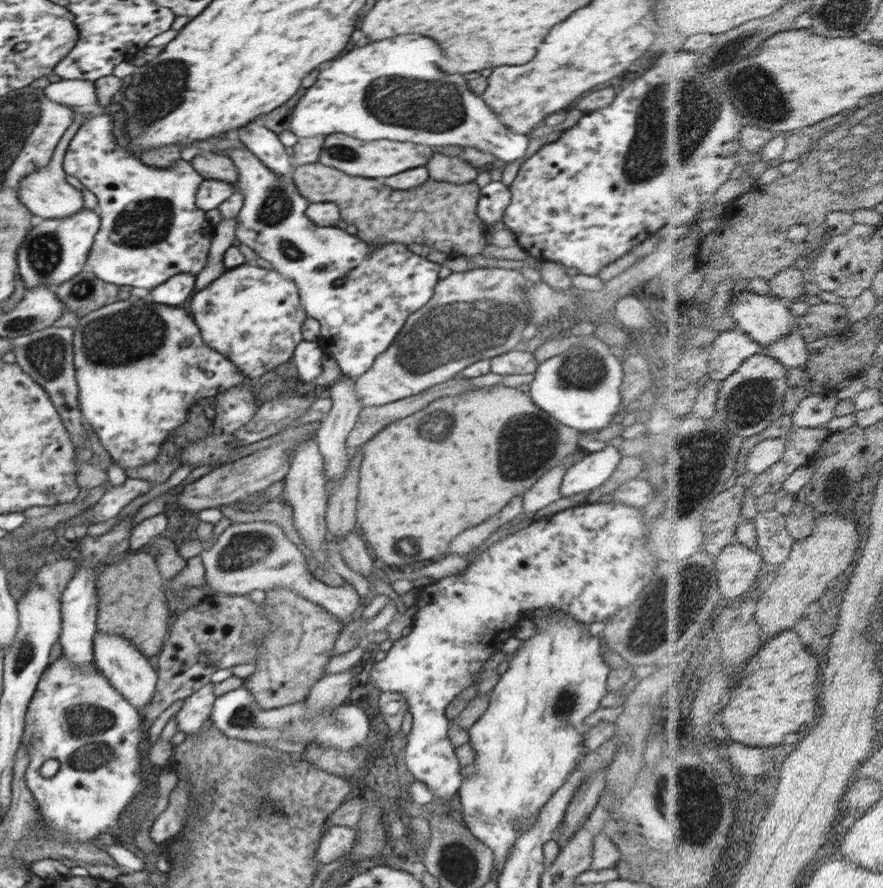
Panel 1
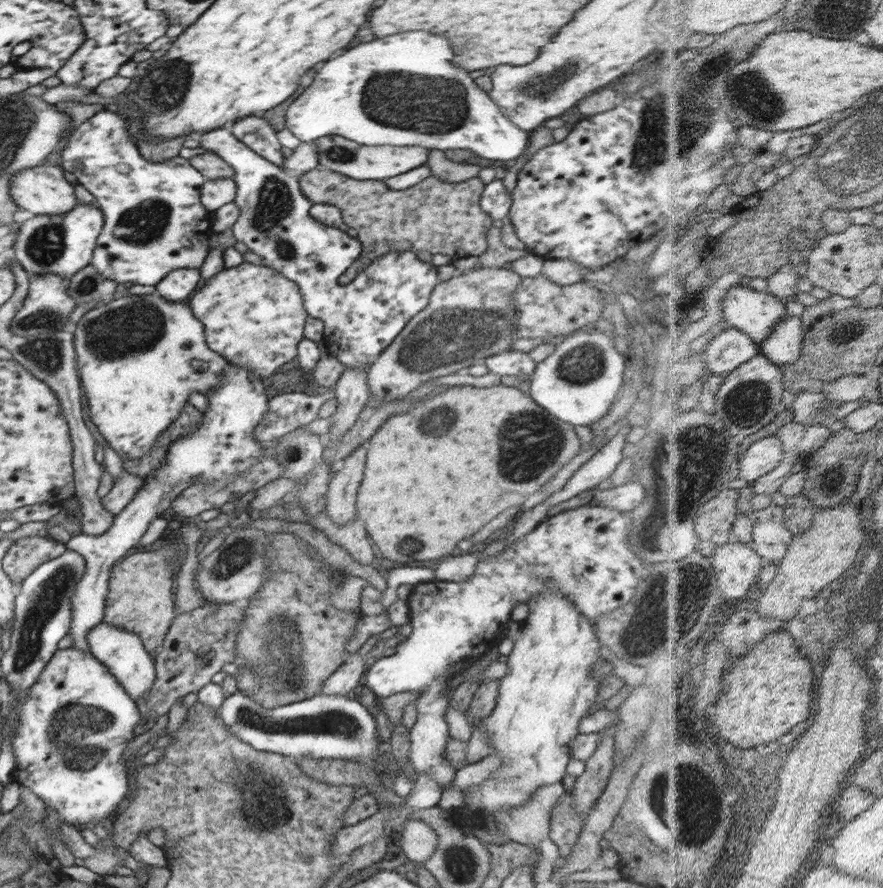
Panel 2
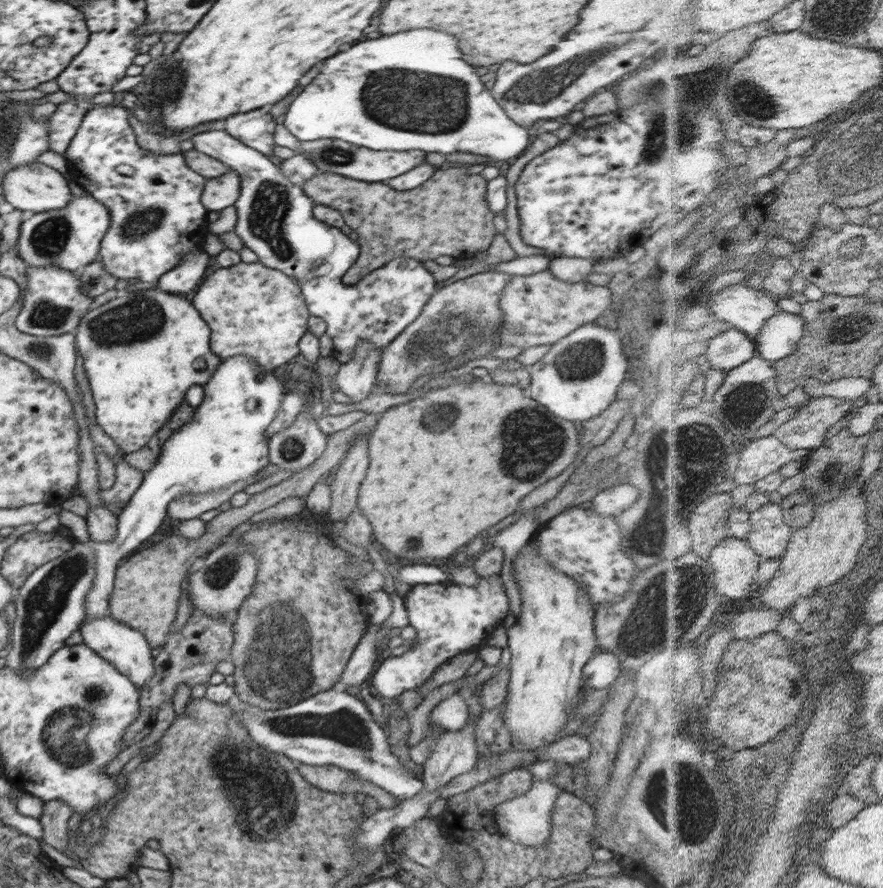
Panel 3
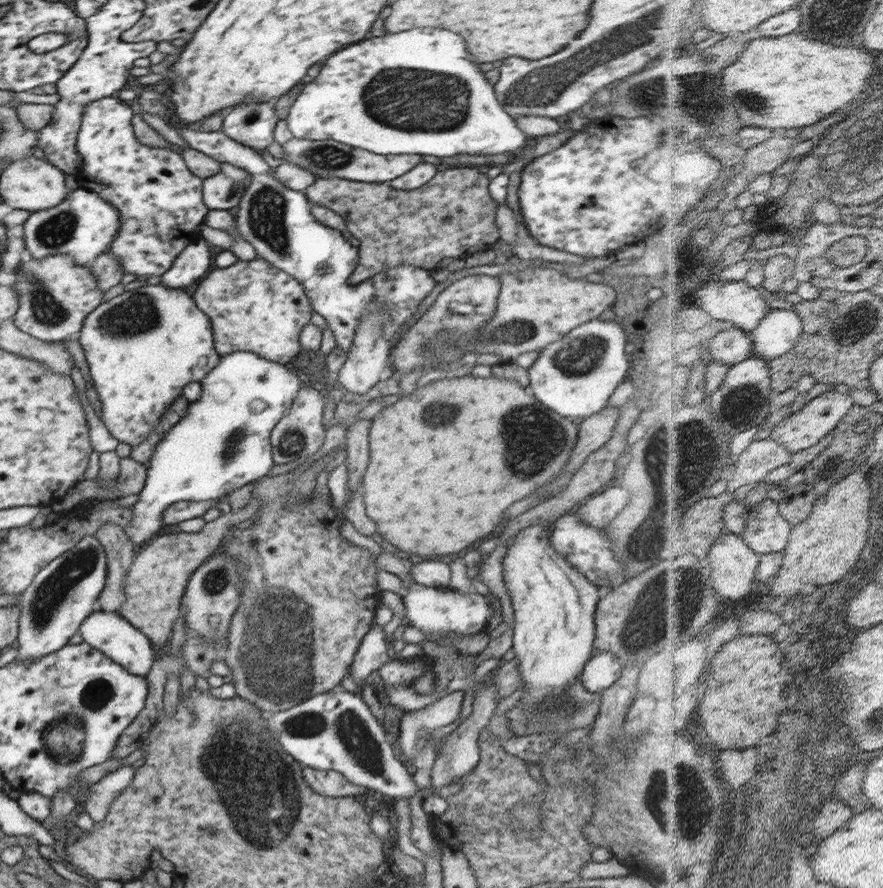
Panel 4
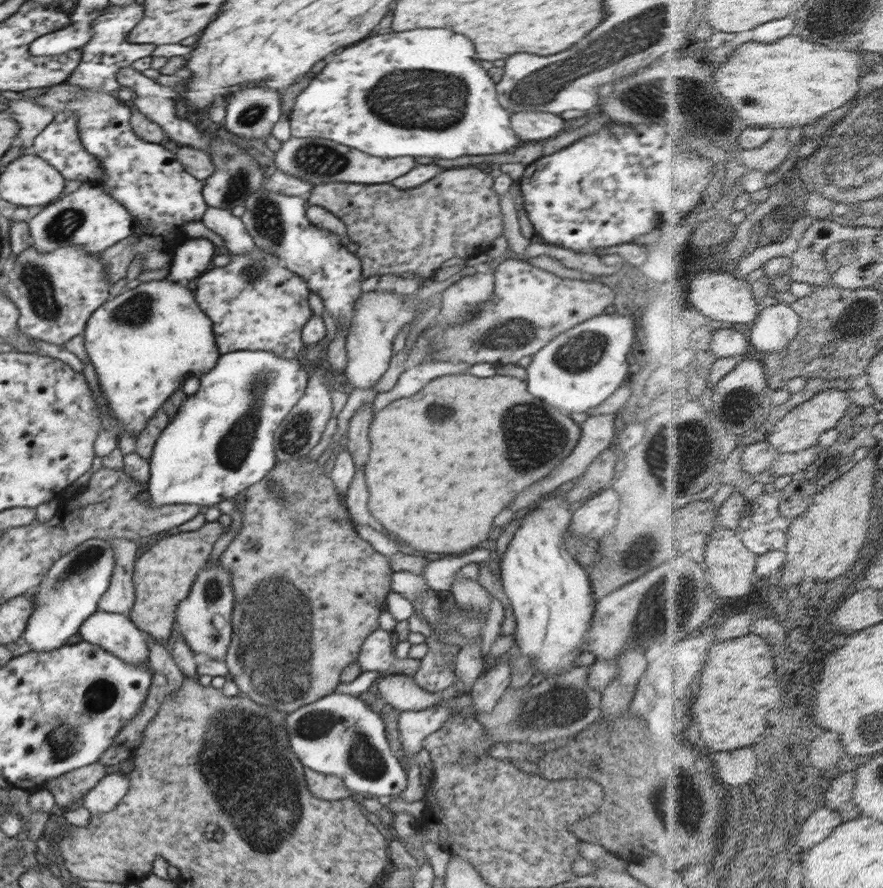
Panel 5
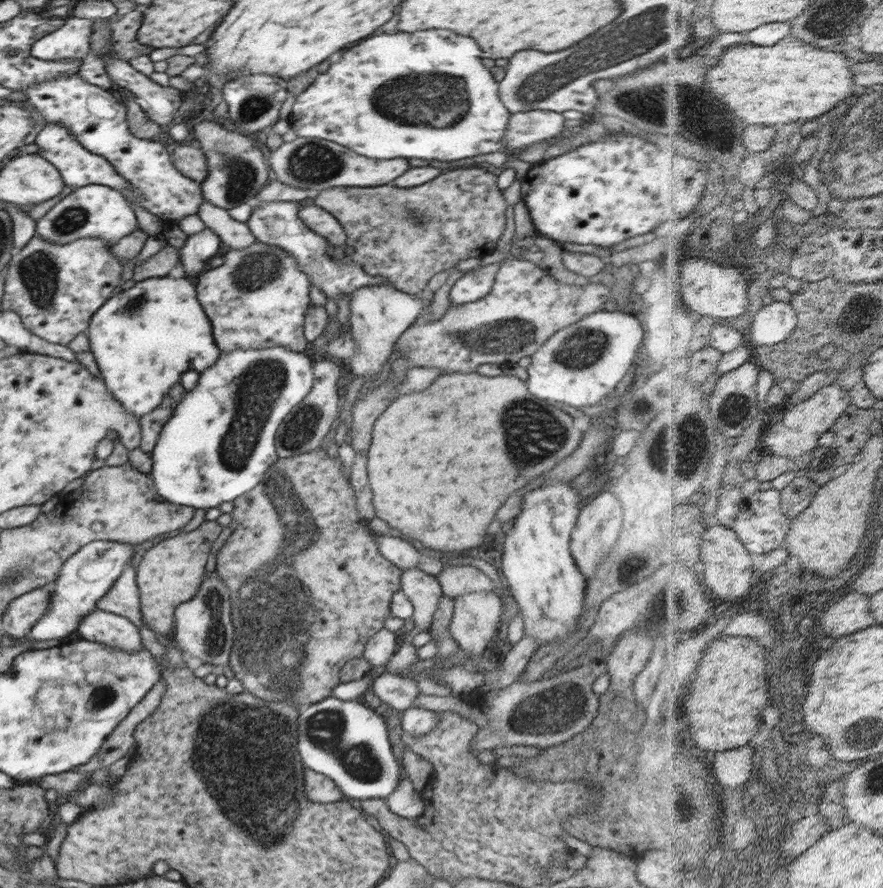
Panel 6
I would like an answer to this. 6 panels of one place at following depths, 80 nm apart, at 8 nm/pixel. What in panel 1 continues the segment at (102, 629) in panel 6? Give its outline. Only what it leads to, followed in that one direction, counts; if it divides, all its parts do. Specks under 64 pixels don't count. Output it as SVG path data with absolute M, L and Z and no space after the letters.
M97 630L93 638L93 655L95 665L130 704L141 710L152 700L157 685L157 672L150 665L149 658L130 639Z

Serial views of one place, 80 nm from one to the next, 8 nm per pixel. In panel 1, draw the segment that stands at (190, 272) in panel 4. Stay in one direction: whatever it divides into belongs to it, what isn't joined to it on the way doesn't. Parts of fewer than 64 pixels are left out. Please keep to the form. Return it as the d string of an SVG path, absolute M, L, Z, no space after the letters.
M178 273L153 288L148 297L163 305L180 307L184 304L184 300L189 300L194 290L194 282L196 282L194 275Z

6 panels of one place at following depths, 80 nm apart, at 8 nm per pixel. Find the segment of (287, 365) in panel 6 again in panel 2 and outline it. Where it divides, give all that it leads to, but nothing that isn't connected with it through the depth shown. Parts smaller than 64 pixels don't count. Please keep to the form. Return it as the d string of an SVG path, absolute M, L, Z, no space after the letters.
M232 364L220 376L218 386L210 389L208 410L203 412L204 422L199 424L191 433L186 433L178 440L170 443L166 455L166 466L157 470L152 476L145 479L146 484L138 491L134 498L114 518L110 530L100 536L88 536L81 533L67 542L67 548L79 552L86 559L84 576L78 584L74 584L72 599L72 625L69 634L74 637L71 647L88 652L86 642L87 632L104 619L105 600L109 593L109 580L113 566L122 556L137 546L144 536L151 522L162 516L160 502L184 482L212 483L233 479L238 473L248 471L267 452L262 448L260 441L254 437L255 428L261 423L268 411L268 390L263 378Z

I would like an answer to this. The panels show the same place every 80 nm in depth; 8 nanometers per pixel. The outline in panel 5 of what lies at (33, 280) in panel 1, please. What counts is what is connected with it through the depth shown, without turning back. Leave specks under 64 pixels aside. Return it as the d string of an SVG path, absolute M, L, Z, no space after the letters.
M86 182L78 190L46 205L37 215L29 220L32 247L40 252L52 252L57 248L80 245L83 251L91 255L99 255L113 244L120 243L122 239L132 236L134 233L134 220L132 215L114 197L111 197L108 190L98 183Z

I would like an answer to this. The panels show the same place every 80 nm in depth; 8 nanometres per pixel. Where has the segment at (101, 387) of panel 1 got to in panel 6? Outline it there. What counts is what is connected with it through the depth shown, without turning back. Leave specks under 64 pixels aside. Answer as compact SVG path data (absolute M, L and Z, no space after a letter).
M166 275L165 277L154 277L151 279L141 280L135 283L131 288L125 289L117 295L110 297L92 315L88 328L90 352L92 352L94 359L98 364L100 376L102 377L102 380L104 380L106 388L111 392L110 394L112 394L112 398L114 398L114 400L118 402L126 412L130 412L136 420L140 420L142 416L150 414L150 412L154 411L158 406L160 406L160 404L162 404L162 400L164 400L168 392L171 392L173 388L180 383L182 374L189 371L195 371L199 374L200 372L212 367L218 361L220 350L218 350L216 344L214 344L215 339L212 338L213 328L210 324L210 319L206 318L202 306L198 304L198 298L196 298L196 286L194 286L192 281L190 281L189 278L186 278L186 276L182 278L171 278Z

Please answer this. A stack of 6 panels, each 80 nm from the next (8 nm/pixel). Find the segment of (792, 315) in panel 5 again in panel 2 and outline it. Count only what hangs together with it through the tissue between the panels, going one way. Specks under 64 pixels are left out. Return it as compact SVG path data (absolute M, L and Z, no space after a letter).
M788 314L777 324L774 334L762 344L762 353L780 366L796 364L804 358L804 342L803 317Z

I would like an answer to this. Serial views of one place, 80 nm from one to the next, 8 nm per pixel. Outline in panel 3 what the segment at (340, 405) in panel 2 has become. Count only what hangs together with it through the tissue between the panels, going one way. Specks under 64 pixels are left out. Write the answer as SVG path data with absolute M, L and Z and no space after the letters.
M370 342L358 344L358 352L354 352L353 360L342 363L335 378L335 389L346 394L351 400L349 404L364 401L370 396L370 392L376 387L376 375L378 374L378 363L383 350L374 348Z

